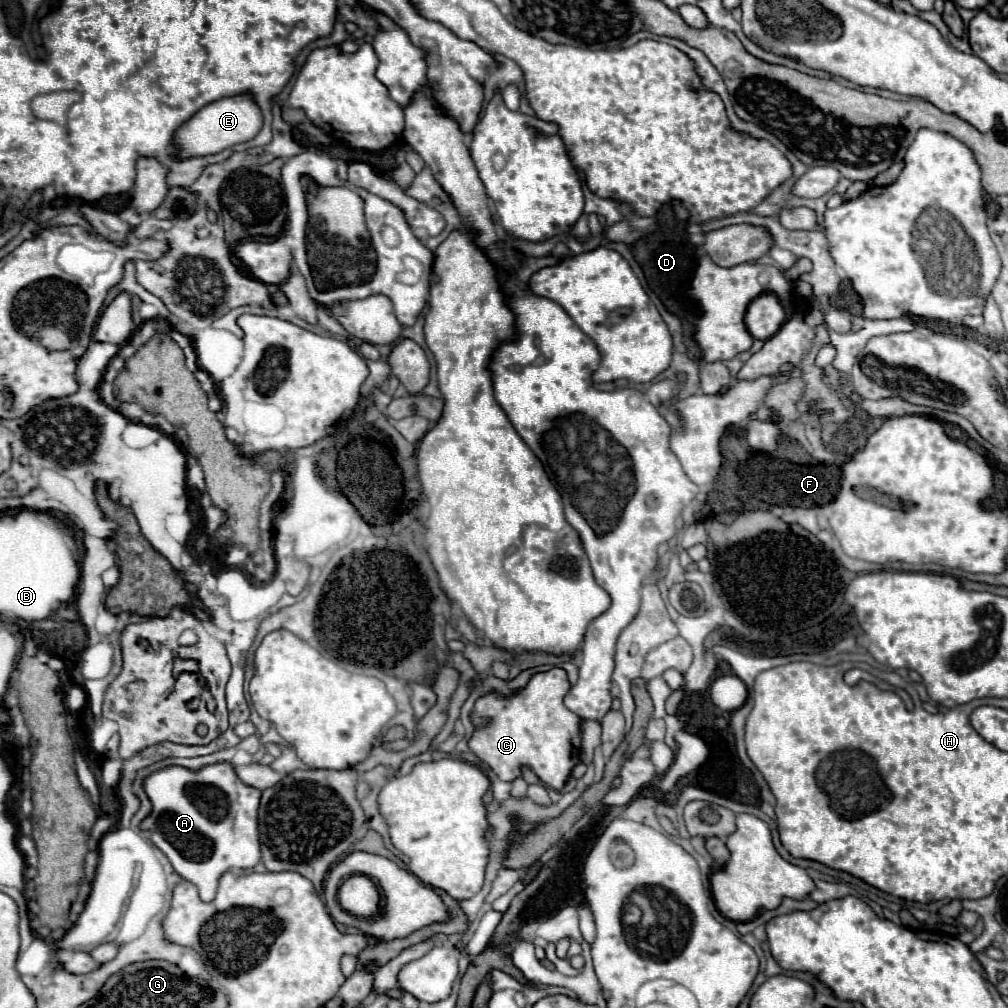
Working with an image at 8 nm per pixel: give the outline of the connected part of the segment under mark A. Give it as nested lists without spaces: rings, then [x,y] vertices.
[[[229,762],[205,766],[191,772],[181,766],[169,766],[145,780],[147,796],[153,802],[153,814],[143,820],[141,828],[149,834],[151,842],[171,860],[175,872],[193,882],[199,888],[201,900],[209,902],[215,898],[215,882],[229,868],[253,868],[261,860],[259,852],[259,828],[257,828],[257,808],[261,792],[257,788],[245,786],[233,772]]]

